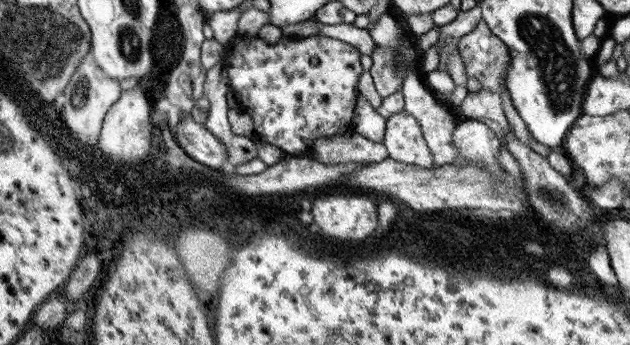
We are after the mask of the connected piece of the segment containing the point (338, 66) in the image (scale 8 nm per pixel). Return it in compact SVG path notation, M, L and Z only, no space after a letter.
M321 34L295 38L283 35L272 44L259 37L234 37L229 44L225 45L222 55L228 84L238 94L239 107L252 117L255 133L263 136L265 141L282 149L284 155L302 158L310 156L312 143L316 139L350 134L350 121L354 118L358 100L356 85L363 71L357 48Z

